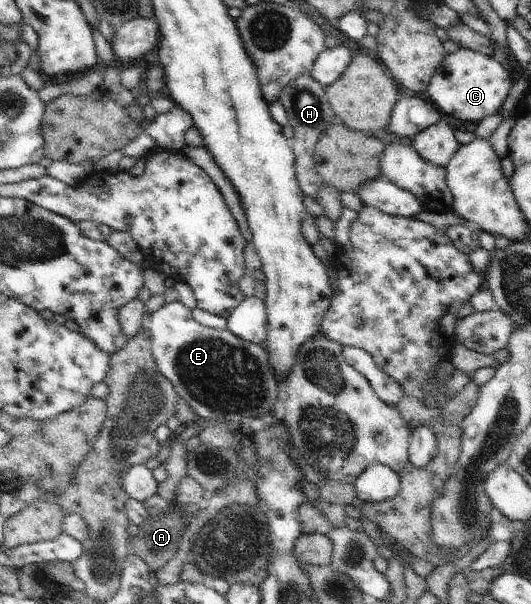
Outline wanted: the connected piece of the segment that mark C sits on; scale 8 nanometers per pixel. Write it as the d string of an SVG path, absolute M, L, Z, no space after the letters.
M459 49L446 55L425 92L428 92L428 100L440 112L478 124L500 112L514 83L511 72L494 57L470 49Z

